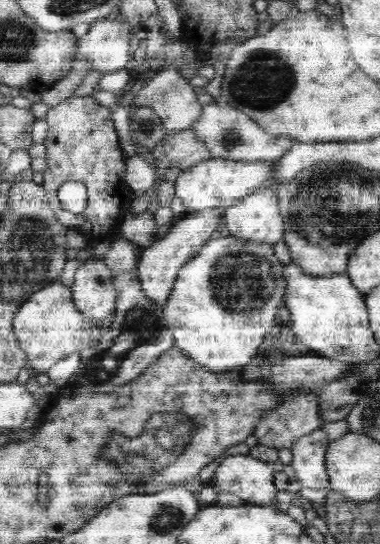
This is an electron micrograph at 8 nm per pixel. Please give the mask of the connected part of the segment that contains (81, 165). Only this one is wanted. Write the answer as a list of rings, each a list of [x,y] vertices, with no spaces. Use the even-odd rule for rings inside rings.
[[[92,94],[71,96],[54,106],[48,113],[45,122],[49,126],[45,146],[47,147],[48,161],[50,162],[48,170],[39,177],[39,180],[45,189],[46,197],[50,200],[51,210],[55,212],[56,218],[62,224],[81,230],[87,240],[113,239],[114,230],[121,226],[122,214],[129,208],[132,197],[124,181],[125,162],[128,157],[124,154],[119,144],[119,137],[113,122],[113,112],[100,105],[98,100],[92,97]],[[66,182],[82,182],[86,186],[88,196],[86,198],[86,208],[82,212],[78,212],[78,214],[64,210],[60,206],[57,193],[60,186]]]

